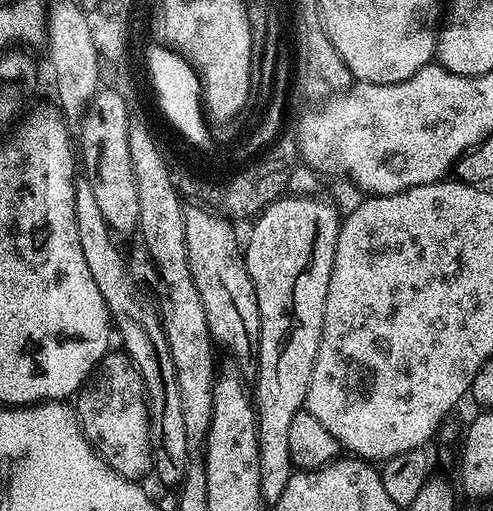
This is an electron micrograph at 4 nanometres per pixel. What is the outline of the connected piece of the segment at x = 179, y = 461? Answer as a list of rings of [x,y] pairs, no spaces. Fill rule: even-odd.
[[[87,182],[77,183],[74,194],[74,222],[78,226],[78,242],[82,242],[82,254],[86,258],[86,266],[90,266],[90,274],[94,274],[94,283],[98,286],[98,294],[108,307],[115,331],[124,339],[123,351],[134,362],[138,374],[142,374],[144,383],[144,400],[148,403],[148,437],[152,447],[152,468],[156,476],[164,484],[179,486],[184,483],[184,475],[188,472],[188,443],[186,442],[186,425],[182,419],[182,394],[178,394],[178,374],[174,370],[174,357],[170,354],[170,342],[166,342],[164,327],[160,321],[160,310],[156,301],[142,285],[136,281],[134,273],[128,269],[120,248],[115,244],[114,233],[108,227],[106,218],[102,218],[102,209],[94,198],[94,190]]]

